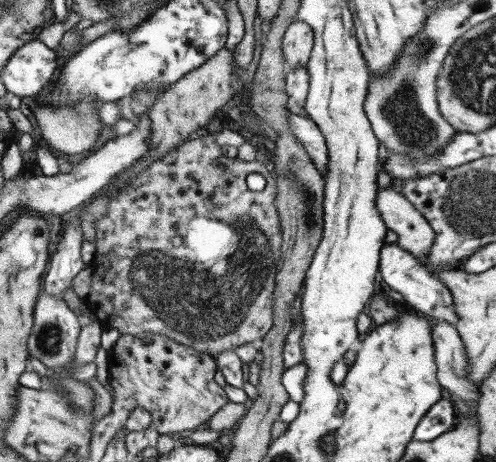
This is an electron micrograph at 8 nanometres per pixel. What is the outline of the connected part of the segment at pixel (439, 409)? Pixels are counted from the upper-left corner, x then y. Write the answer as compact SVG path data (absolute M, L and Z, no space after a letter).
M445 395L423 415L412 436L413 441L428 441L447 432L455 424L458 415L453 402Z

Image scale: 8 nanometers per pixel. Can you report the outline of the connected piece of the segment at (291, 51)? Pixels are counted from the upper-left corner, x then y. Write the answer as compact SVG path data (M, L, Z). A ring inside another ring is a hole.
M291 22L280 42L281 55L288 65L288 70L293 67L304 67L312 50L313 34L311 28L303 22Z

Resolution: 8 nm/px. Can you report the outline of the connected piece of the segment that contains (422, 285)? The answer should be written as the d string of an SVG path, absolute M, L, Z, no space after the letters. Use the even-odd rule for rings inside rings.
M384 243L381 247L378 271L384 288L392 289L401 294L403 307L420 315L428 315L449 324L455 325L458 321L451 291L447 290L445 284L441 280L437 280L436 276L429 269L425 268L419 260L406 250L399 248L396 243Z

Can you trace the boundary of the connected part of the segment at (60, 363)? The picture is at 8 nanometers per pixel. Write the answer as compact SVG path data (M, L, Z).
M45 291L39 293L32 310L31 334L26 342L28 356L37 358L47 370L65 368L70 358L74 356L81 323L82 321L75 317L62 298L51 296Z

